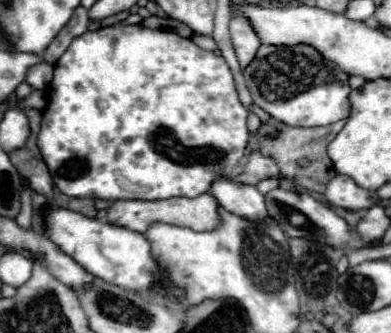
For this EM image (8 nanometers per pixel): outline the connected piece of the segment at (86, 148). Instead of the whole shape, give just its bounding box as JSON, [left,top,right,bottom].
[38,24,248,200]

